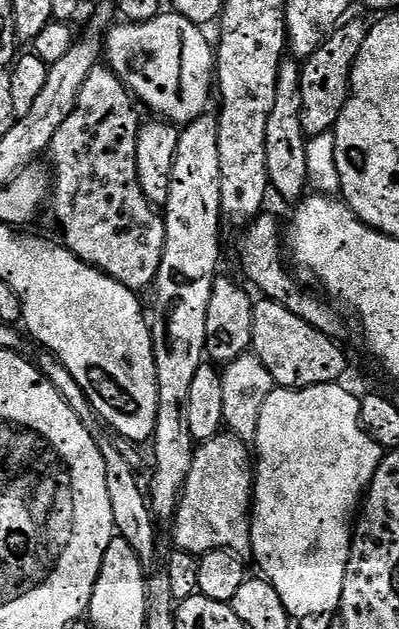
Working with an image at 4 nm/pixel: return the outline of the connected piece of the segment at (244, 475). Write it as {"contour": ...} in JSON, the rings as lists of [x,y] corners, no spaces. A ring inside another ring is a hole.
{"contour":[[[231,432],[217,434],[211,440],[200,443],[193,457],[191,472],[185,481],[177,512],[171,519],[173,546],[178,550],[190,550],[198,556],[212,550],[233,550],[245,556],[253,549],[251,544],[251,511],[253,509],[253,480],[255,462],[250,447]]]}

